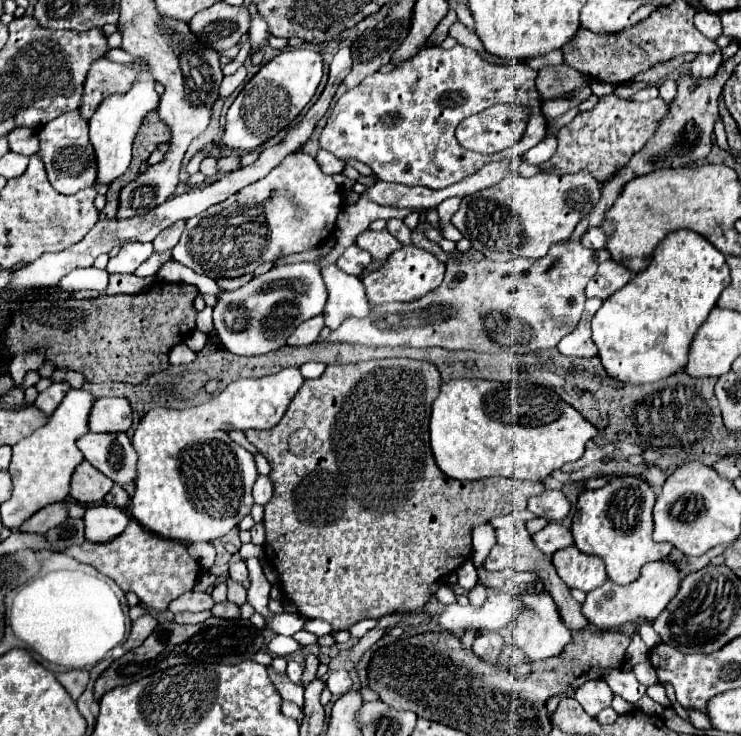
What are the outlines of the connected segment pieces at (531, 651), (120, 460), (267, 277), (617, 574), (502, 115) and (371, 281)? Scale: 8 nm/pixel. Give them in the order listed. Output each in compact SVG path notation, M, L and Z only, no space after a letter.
M538 590L538 592L526 592L518 596L526 608L530 608L528 612L518 612L516 618L512 620L512 624L502 632L506 642L512 642L514 646L518 646L528 660L544 660L550 656L558 656L564 652L566 644L570 644L572 634L566 626L562 626L560 614L556 604L552 602L550 594L546 590Z
M86 432L78 440L78 448L94 468L98 468L102 474L110 476L116 484L124 486L126 482L132 482L136 478L136 450L132 448L132 444L124 432L104 432L104 434Z
M314 262L282 264L250 280L238 290L224 292L214 308L214 328L222 346L232 354L260 356L286 346L286 340L294 328L322 314L326 300L326 284Z
M618 476L604 488L582 490L578 494L576 512L572 518L574 546L590 556L600 556L606 562L608 578L616 584L632 582L640 568L648 562L670 556L672 546L652 540L652 508L656 494L648 482L636 476Z
M496 104L462 120L456 138L468 150L496 154L522 138L526 120L528 112L520 104Z
M406 244L400 250L392 252L378 270L370 272L362 280L362 284L366 288L366 296L372 306L382 302L412 302L422 298L426 292L438 288L444 280L444 270L446 266L438 260L438 256L434 256L432 252L420 250L412 244Z

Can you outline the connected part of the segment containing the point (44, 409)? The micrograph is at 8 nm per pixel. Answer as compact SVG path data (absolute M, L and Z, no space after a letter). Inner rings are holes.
M64 380L54 382L48 390L44 390L44 392L40 392L40 394L38 394L38 398L36 398L34 406L36 406L42 414L50 416L50 414L54 412L54 408L58 408L58 404L62 402L62 398L66 396L68 388L70 388L70 386L68 386L68 382L64 382Z

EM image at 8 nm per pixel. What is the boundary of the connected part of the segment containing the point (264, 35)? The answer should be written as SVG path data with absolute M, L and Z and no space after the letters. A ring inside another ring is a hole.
M256 10L250 12L250 30L248 30L248 38L250 38L250 46L252 46L252 52L258 52L260 48L266 46L268 38L270 38L270 32L268 32L268 24L264 20L264 16Z

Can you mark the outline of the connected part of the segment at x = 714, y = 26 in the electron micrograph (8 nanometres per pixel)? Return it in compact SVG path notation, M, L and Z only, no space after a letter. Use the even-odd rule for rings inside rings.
M698 10L694 16L694 26L710 40L714 40L716 36L722 34L722 26L720 26L720 18L718 14L710 14L706 10Z

